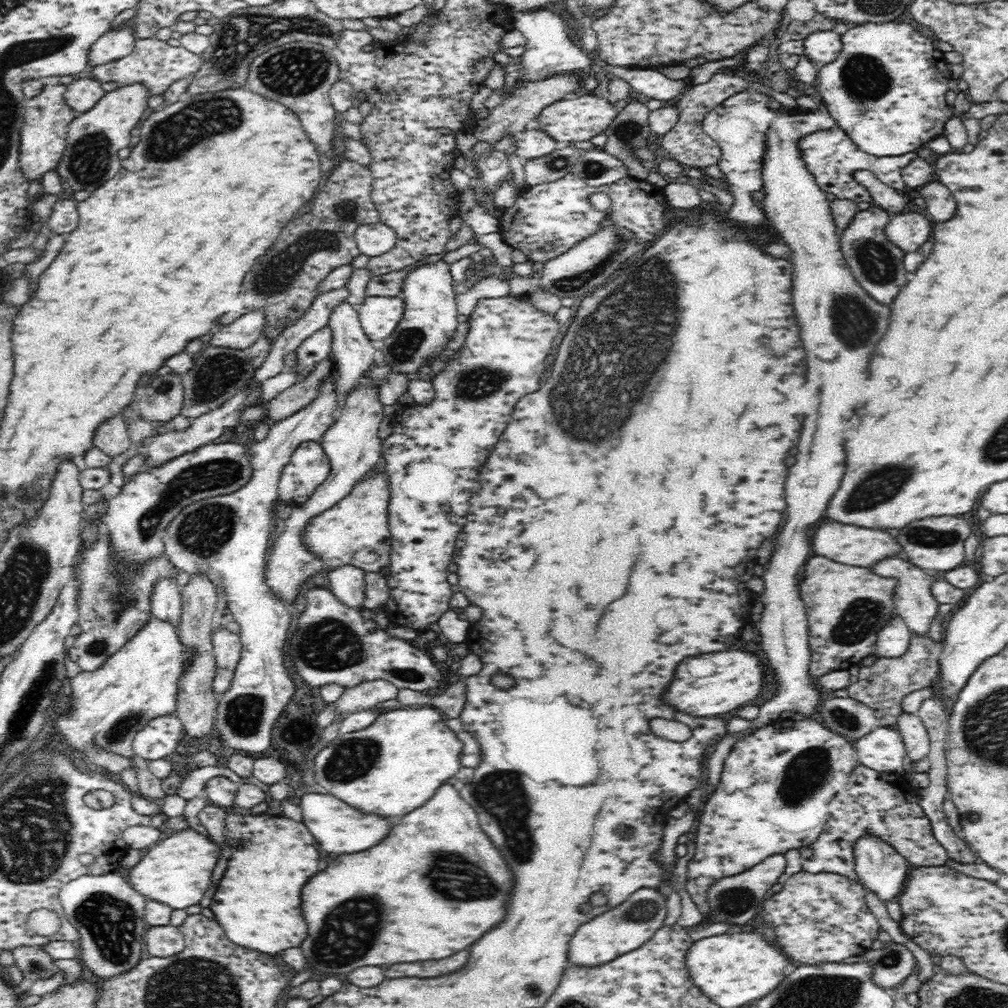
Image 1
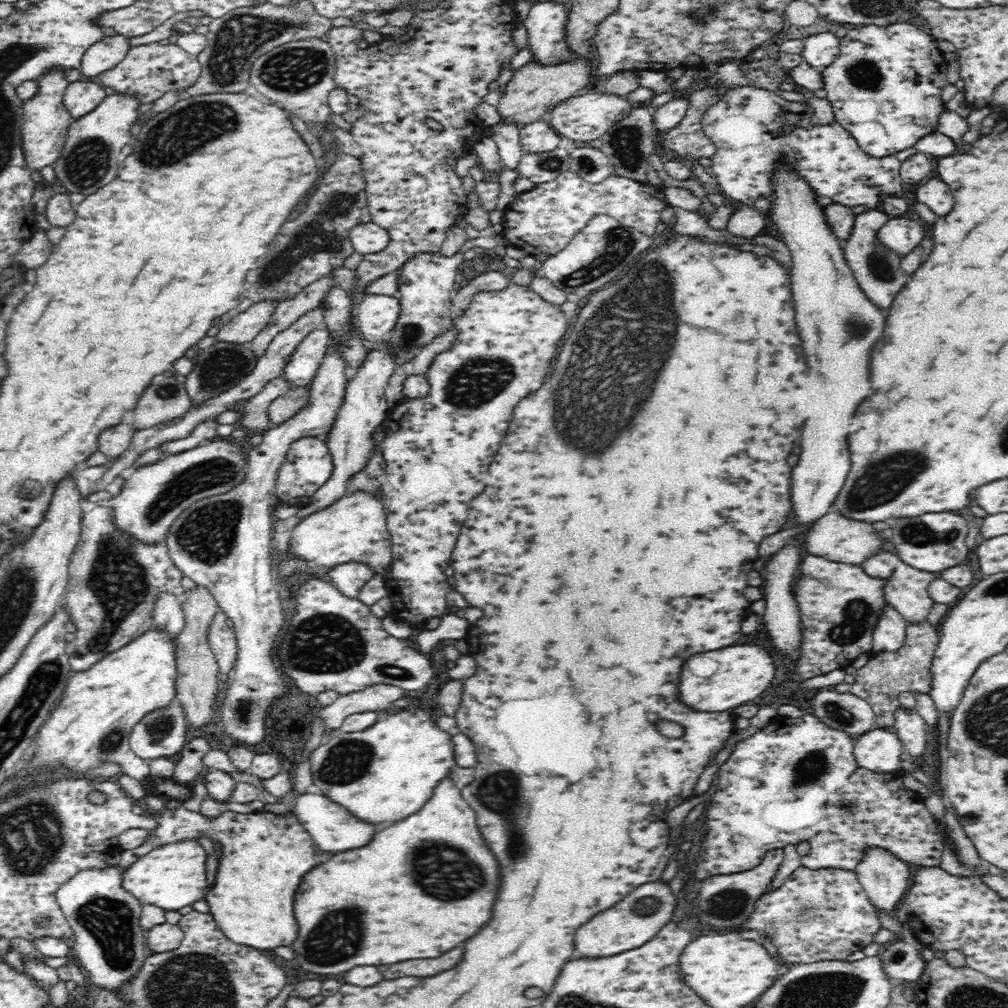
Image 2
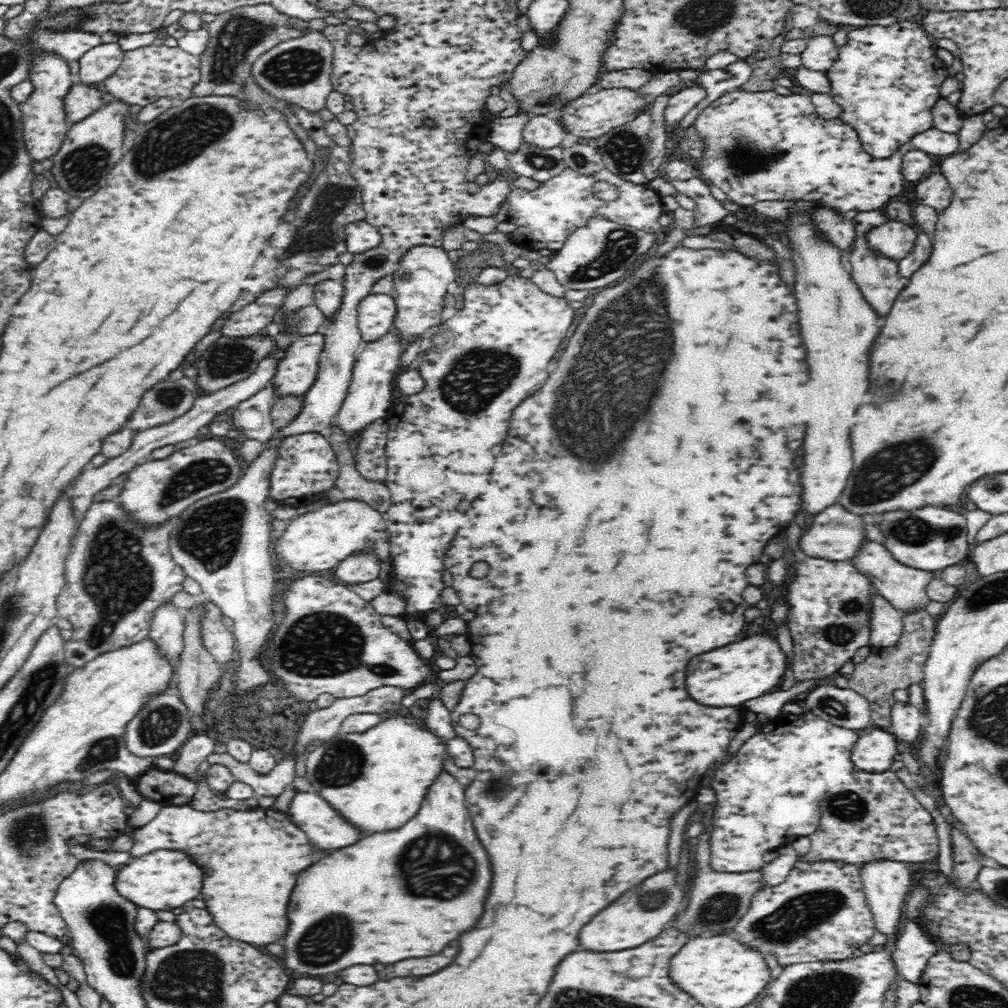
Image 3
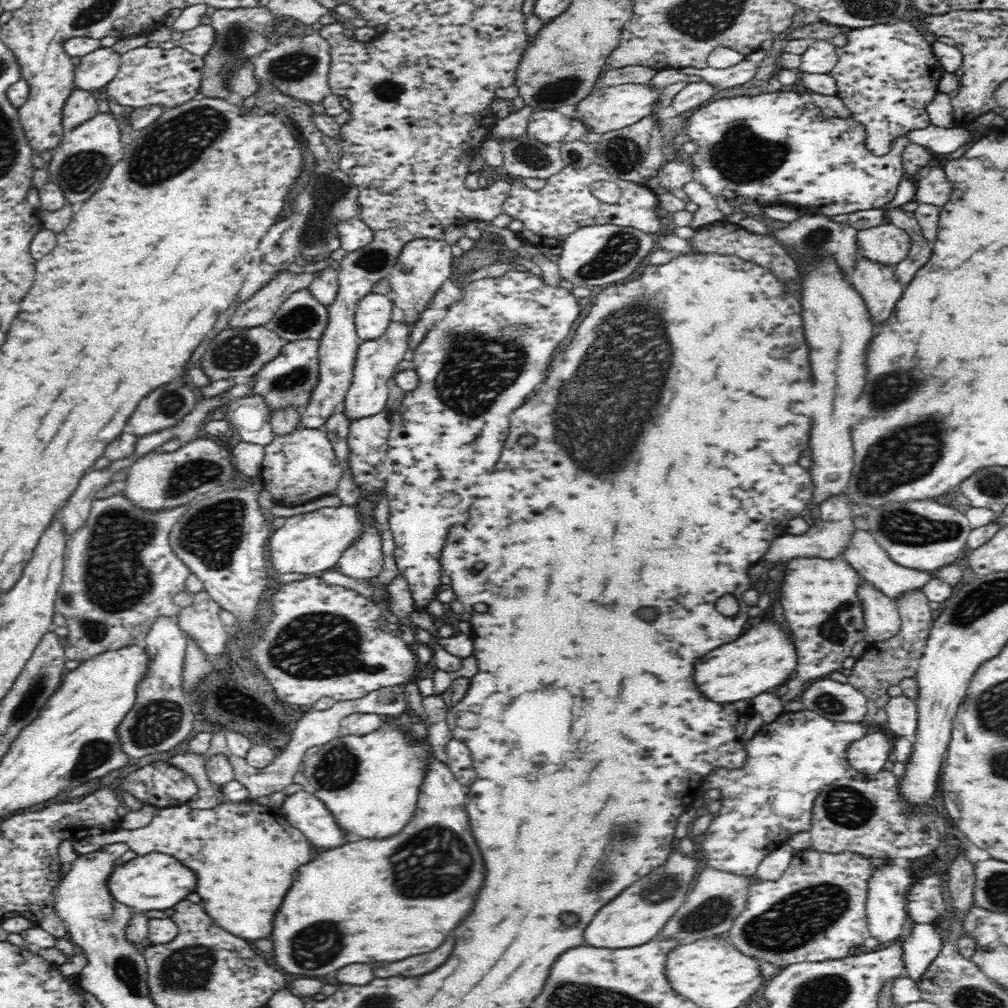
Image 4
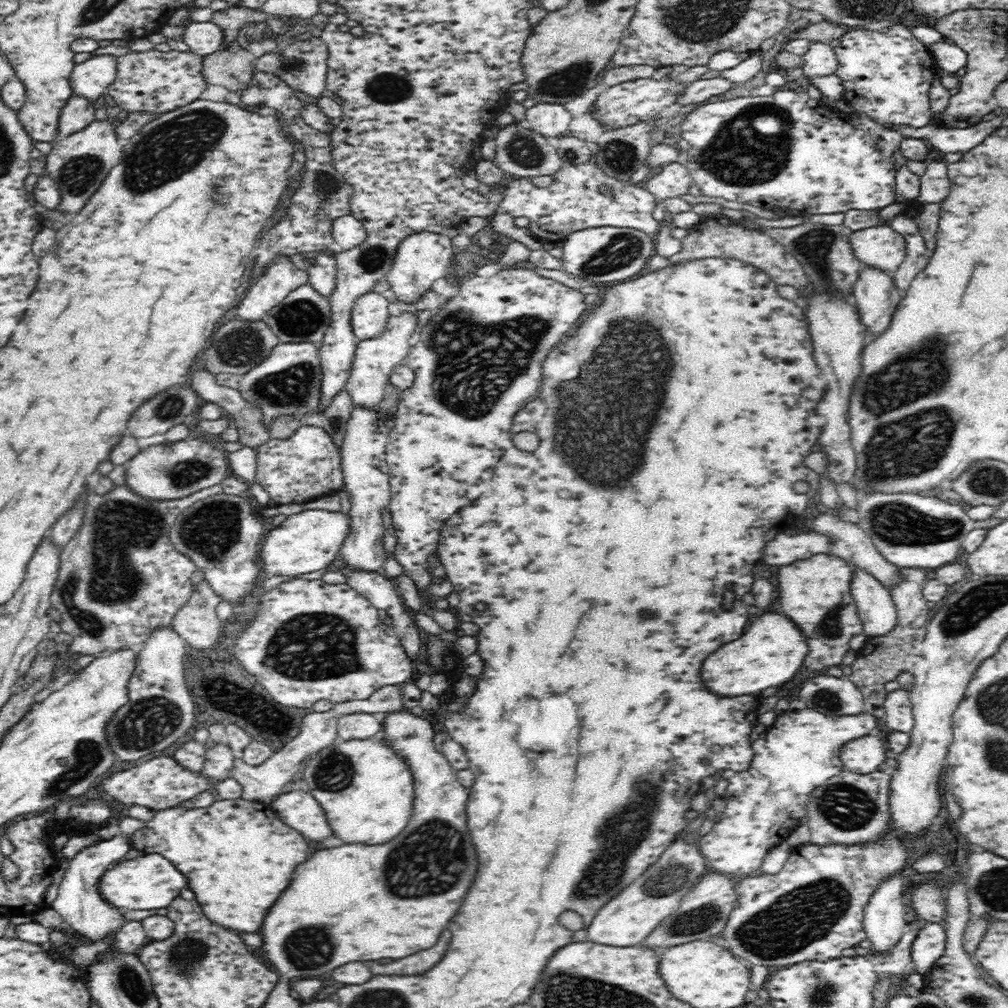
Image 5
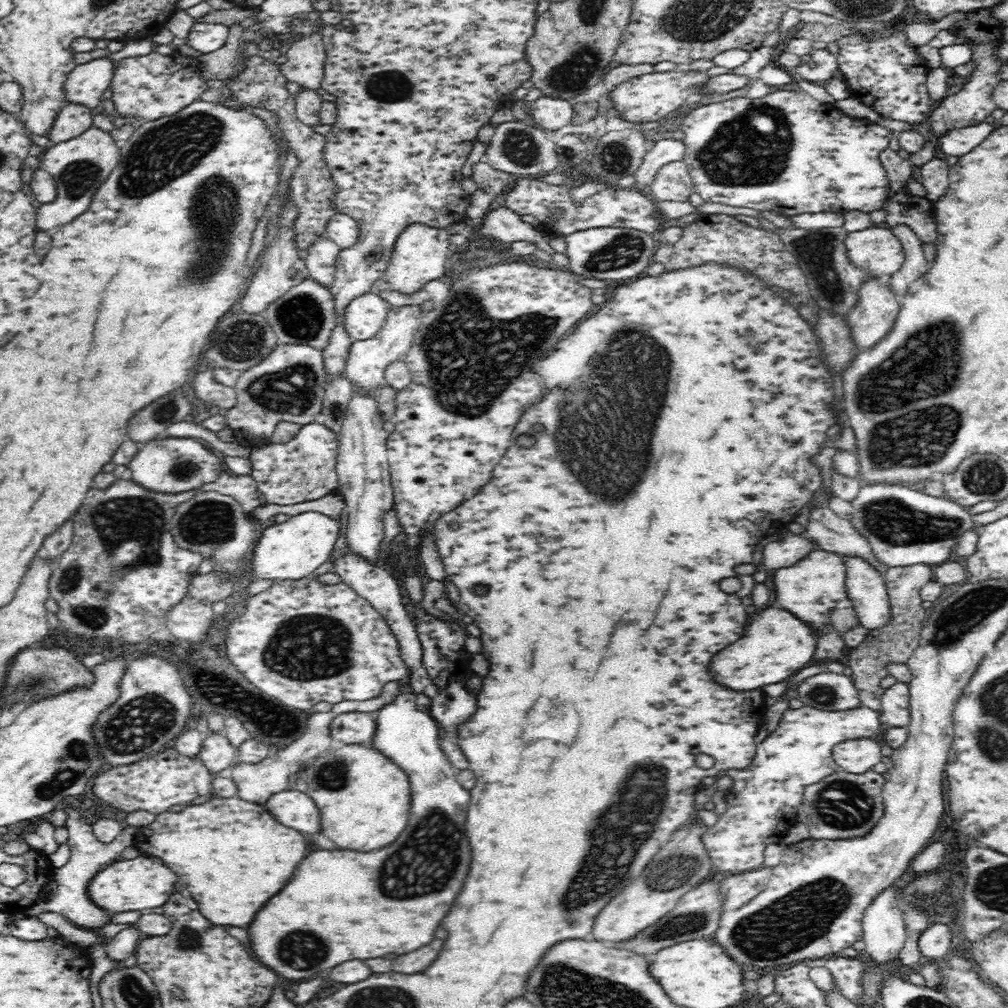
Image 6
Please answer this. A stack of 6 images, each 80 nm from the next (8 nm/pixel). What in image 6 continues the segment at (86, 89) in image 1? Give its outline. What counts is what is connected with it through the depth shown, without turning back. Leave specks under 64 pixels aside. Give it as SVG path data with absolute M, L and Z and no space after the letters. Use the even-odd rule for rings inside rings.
M67 103L54 119L47 137L55 144L60 144L86 132L92 127L92 121L92 110L90 112L84 106Z

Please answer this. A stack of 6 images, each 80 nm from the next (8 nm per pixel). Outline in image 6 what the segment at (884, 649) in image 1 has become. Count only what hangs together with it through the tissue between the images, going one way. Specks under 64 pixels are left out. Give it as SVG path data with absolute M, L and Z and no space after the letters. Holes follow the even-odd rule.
M846 554L845 585L858 621L864 628L880 628L891 620L890 603L885 580L880 569L865 558Z

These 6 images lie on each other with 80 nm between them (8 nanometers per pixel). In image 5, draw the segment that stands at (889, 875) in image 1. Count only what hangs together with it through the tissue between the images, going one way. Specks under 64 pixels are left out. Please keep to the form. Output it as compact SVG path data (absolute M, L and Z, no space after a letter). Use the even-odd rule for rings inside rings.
M900 873L880 883L863 910L866 940L870 941L870 948L876 955L889 953L904 934L907 922L904 920L906 910L902 894L905 887L902 884Z

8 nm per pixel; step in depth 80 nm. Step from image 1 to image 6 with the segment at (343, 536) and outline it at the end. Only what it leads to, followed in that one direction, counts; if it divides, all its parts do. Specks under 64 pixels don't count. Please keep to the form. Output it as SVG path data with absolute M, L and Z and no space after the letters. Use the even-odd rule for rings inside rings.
M304 512L289 517L286 522L275 523L261 532L250 556L253 577L271 581L300 580L332 557L336 538L340 534L339 520L318 512Z

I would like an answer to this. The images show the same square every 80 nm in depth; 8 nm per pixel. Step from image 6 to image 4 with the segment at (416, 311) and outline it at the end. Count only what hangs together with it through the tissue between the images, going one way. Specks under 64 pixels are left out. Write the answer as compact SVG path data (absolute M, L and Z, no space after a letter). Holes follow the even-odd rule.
M391 321L386 332L376 340L363 341L358 347L353 368L352 384L345 394L343 405L350 421L354 418L374 416L382 413L388 400L388 380L396 372L398 363L408 355L408 340L411 324L403 321Z

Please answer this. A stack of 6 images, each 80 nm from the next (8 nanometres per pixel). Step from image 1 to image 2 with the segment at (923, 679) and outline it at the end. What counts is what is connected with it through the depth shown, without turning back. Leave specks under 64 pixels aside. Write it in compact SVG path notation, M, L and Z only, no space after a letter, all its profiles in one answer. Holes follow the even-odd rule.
M928 620L908 622L906 624L906 638L899 650L874 653L862 668L857 669L849 691L871 704L878 728L892 729L894 712L900 706L898 701L900 692L917 690L927 693L930 690L930 664L936 646L938 646L938 630L934 625Z

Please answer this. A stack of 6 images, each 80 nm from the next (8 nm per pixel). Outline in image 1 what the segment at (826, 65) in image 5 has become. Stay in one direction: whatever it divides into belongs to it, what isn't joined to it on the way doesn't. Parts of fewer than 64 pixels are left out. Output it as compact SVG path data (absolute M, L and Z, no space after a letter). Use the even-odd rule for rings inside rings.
M834 31L810 34L803 42L803 53L816 64L832 63L842 50L841 36Z

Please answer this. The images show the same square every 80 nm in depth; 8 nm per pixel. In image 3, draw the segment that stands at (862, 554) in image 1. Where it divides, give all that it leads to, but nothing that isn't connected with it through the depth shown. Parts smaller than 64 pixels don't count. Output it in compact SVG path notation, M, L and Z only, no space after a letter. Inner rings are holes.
M839 502L828 506L814 518L813 524L800 537L798 546L806 556L824 558L831 561L852 559L864 543L864 520L859 515L848 512Z

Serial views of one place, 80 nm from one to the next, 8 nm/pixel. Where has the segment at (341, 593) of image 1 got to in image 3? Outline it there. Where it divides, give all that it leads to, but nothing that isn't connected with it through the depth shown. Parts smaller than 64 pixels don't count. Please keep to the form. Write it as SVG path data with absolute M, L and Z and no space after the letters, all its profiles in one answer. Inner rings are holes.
M367 549L344 558L334 569L335 581L345 585L375 579L382 561L377 556L372 549Z

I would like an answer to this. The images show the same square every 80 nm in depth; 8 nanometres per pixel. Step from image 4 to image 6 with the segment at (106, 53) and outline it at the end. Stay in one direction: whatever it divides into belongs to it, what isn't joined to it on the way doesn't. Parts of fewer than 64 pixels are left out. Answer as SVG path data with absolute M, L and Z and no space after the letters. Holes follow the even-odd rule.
M101 57L77 65L64 82L64 101L96 110L115 70L112 61Z

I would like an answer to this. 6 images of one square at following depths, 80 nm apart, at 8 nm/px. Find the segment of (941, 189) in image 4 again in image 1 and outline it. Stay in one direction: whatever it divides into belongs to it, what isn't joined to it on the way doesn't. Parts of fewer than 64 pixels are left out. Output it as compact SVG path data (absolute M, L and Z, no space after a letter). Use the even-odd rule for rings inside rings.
M932 181L920 187L920 197L926 201L927 212L936 222L952 218L956 214L956 202L952 191L940 181Z

